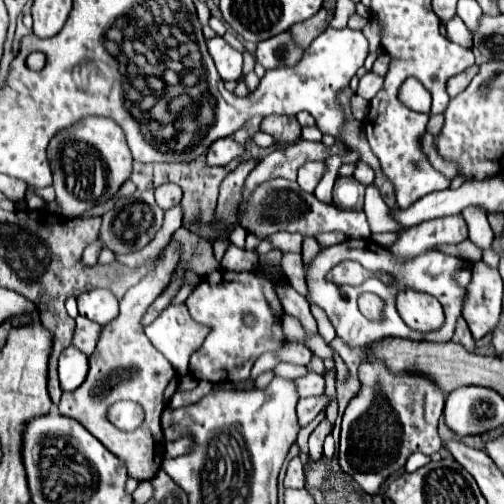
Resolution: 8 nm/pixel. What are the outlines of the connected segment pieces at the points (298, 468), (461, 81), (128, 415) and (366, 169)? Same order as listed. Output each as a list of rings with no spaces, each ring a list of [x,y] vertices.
[[[294,457],[288,463],[288,471],[284,477],[284,487],[294,487],[294,489],[302,489],[306,485],[306,477],[304,477],[304,467],[300,457]]]
[[[472,65],[472,67],[468,67],[464,73],[458,73],[456,77],[450,77],[448,79],[448,85],[446,85],[446,89],[448,89],[448,95],[450,97],[456,97],[458,93],[462,93],[466,87],[468,87],[468,83],[472,81],[472,77],[478,73],[478,65]]]
[[[118,401],[112,409],[110,409],[110,421],[126,431],[136,429],[144,419],[144,413],[138,405],[134,405],[132,401]]]
[[[356,161],[356,169],[354,169],[354,179],[364,183],[364,185],[370,185],[374,181],[374,171],[368,163],[364,161]]]

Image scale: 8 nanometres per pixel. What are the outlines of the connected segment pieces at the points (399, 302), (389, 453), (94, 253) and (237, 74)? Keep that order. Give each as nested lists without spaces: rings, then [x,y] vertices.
[[[404,289],[396,295],[396,311],[410,329],[420,333],[436,331],[444,323],[442,305],[434,305],[434,299],[426,299],[424,293],[414,289]]]
[[[380,361],[360,365],[360,381],[362,387],[342,417],[338,461],[364,493],[374,495],[382,479],[400,471],[412,453],[440,451],[442,441],[436,427],[444,409],[444,393],[426,377],[392,375]]]
[[[96,241],[96,243],[88,245],[88,249],[84,249],[84,253],[82,253],[82,261],[84,261],[84,265],[94,265],[94,263],[96,263],[96,257],[98,257],[100,247],[102,247],[102,243]]]
[[[222,37],[208,39],[208,51],[224,81],[238,81],[242,77],[242,53],[230,47]]]

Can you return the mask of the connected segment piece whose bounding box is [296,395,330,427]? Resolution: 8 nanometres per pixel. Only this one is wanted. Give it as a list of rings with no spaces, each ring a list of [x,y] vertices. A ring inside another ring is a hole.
[[[326,395],[320,397],[308,397],[308,399],[300,399],[296,413],[298,413],[298,425],[306,427],[320,411],[324,411],[328,407],[330,399]]]

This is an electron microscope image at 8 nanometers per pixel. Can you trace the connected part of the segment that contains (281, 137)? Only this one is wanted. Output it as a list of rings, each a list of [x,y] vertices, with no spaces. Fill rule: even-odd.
[[[265,117],[260,124],[260,131],[272,135],[280,145],[292,145],[300,139],[302,127],[296,117]]]

